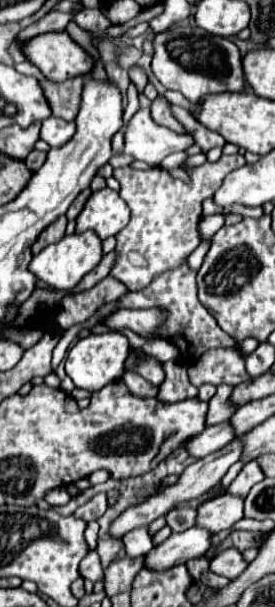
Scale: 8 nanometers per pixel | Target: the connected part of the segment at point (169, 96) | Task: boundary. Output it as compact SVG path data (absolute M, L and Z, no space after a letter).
M166 90L164 92L164 98L168 100L168 102L172 102L172 104L178 104L178 106L182 106L182 108L186 108L186 110L194 110L194 104L192 102L188 102L180 92L172 92L172 90Z

